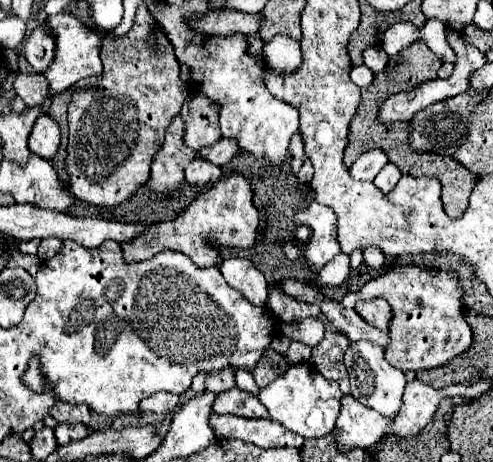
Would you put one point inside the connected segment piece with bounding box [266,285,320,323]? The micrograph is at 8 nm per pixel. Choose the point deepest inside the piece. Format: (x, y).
(285, 308)

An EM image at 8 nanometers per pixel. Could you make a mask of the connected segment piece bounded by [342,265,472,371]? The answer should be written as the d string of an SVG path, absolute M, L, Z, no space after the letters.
M404 265L370 279L358 293L348 293L342 303L344 307L354 307L358 299L386 299L392 307L386 361L400 371L426 371L446 365L472 343L472 329L464 319L466 307L462 305L462 293L460 279L454 271Z

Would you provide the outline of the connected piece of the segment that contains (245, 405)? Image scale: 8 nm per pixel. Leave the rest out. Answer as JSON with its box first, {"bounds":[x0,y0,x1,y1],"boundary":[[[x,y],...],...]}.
{"bounds":[214,387,266,417],"boundary":[[[238,387],[228,389],[216,397],[214,403],[216,415],[238,415],[238,417],[266,417],[266,407],[260,403],[260,399],[248,391],[242,391]]]}

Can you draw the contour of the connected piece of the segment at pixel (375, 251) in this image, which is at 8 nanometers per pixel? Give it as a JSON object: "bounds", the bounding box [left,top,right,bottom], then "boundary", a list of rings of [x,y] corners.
{"bounds":[364,245,384,271],"boundary":[[[372,245],[372,247],[368,247],[368,249],[364,251],[364,261],[366,261],[372,269],[382,271],[382,267],[384,267],[384,253],[380,251],[380,247]]]}

